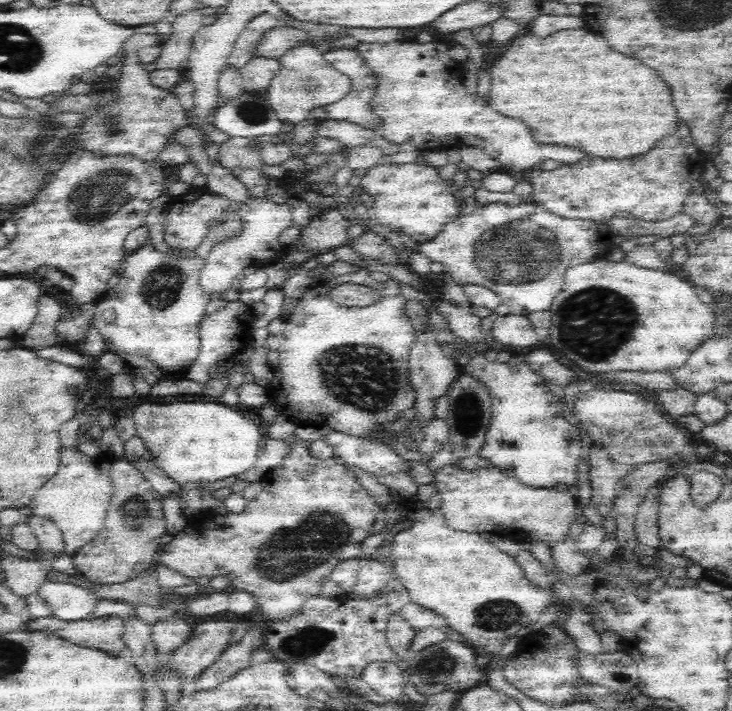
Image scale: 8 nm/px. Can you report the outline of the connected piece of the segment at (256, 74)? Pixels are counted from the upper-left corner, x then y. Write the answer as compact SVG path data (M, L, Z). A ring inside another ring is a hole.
M254 56L244 68L241 68L243 90L264 96L270 81L280 72L278 59Z

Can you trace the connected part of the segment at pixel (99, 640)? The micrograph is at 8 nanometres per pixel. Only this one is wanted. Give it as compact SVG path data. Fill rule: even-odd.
M117 615L93 617L66 622L54 616L32 618L26 622L28 631L44 631L84 648L95 648L102 652L120 655L124 648L124 620Z

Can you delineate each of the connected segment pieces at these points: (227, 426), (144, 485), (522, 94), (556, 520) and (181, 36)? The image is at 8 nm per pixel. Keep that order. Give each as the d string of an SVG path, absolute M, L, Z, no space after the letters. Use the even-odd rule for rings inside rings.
M174 401L156 404L148 402L135 407L133 412L137 435L144 441L153 456L153 462L179 486L194 487L206 482L216 482L246 472L254 466L261 450L260 440L265 437L265 427L259 427L248 417L224 404L198 401Z
M124 458L112 459L109 473L113 494L103 526L92 542L73 554L76 570L97 585L123 583L146 572L161 544L160 539L172 532L165 521L162 495L150 486L146 476ZM126 518L138 518L140 522L128 522Z
M584 28L560 30L548 38L536 38L530 32L524 34L511 40L504 56L489 64L491 88L487 104L502 116L522 120L538 144L570 144L570 148L580 148L590 156L606 159L614 156L620 160L648 152L658 140L676 130L678 118L670 88L646 64L610 50L602 36L590 34Z
M455 459L434 472L432 483L442 501L441 508L434 512L444 515L446 524L457 531L480 534L495 531L512 541L537 541L552 548L567 538L572 522L580 519L577 499L570 491L529 487L494 466L466 471Z
M199 9L188 10L171 17L173 31L162 45L160 56L153 62L162 70L186 68L192 48L193 36L202 28L204 15Z

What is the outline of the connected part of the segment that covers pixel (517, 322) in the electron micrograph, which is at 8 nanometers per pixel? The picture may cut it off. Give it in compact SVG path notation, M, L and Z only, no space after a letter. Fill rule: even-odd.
M512 313L497 317L491 323L487 334L492 336L491 340L496 340L504 346L532 346L536 340L540 340L528 317Z

